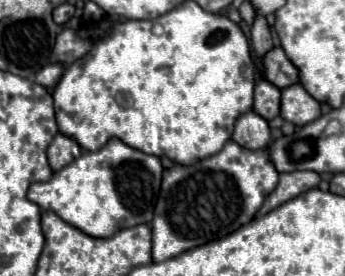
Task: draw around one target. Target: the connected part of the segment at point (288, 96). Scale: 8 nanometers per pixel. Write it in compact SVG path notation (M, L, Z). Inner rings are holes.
M291 85L281 91L281 117L303 127L321 117L321 103L313 99L301 85Z

